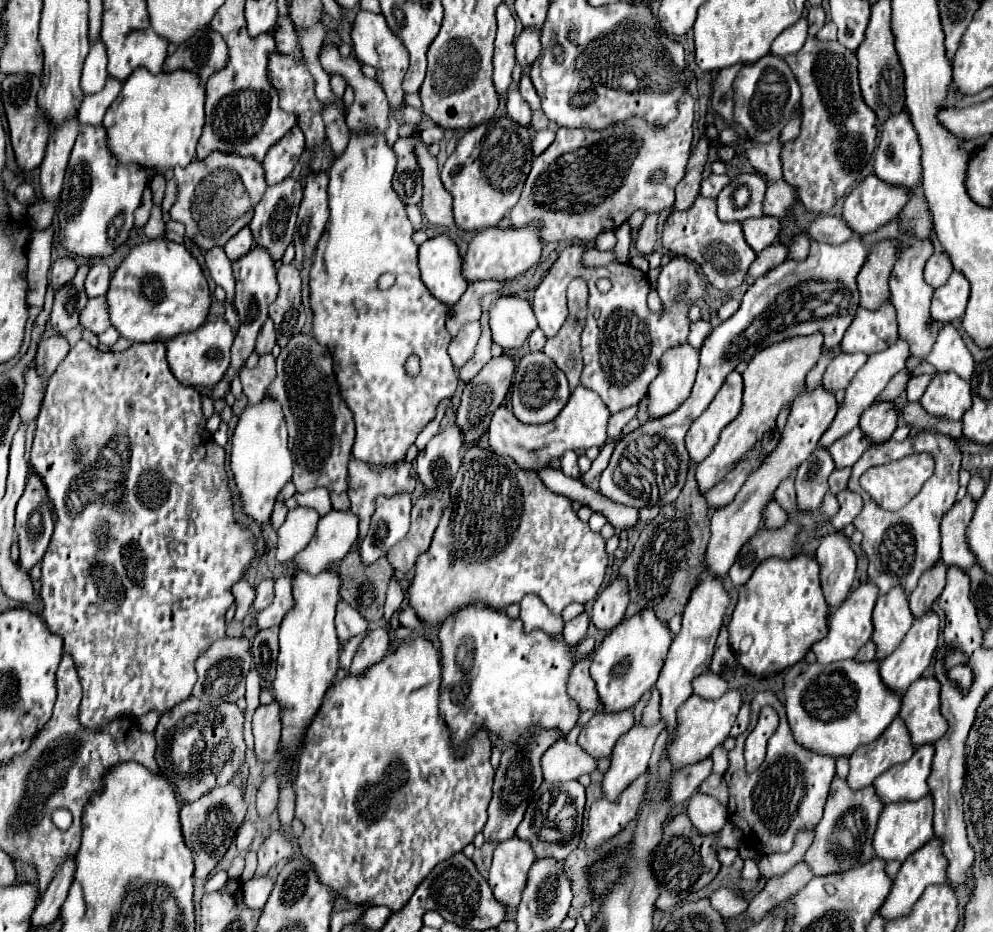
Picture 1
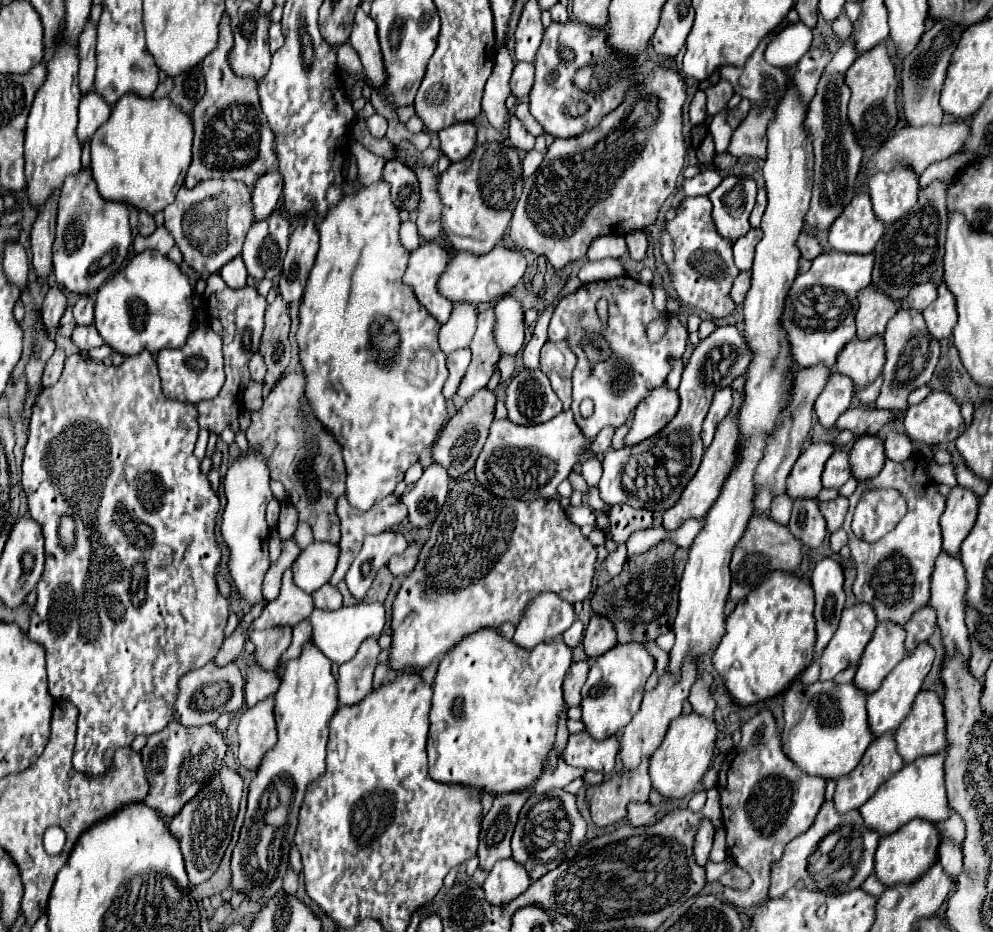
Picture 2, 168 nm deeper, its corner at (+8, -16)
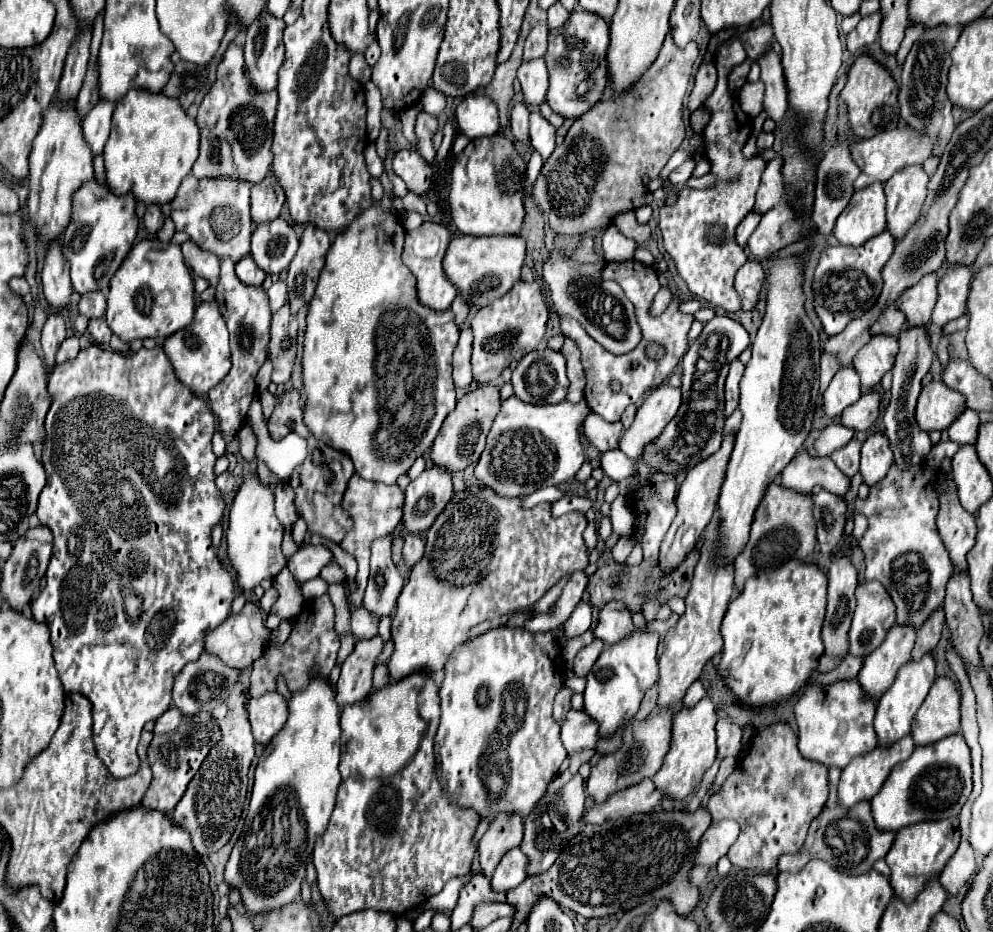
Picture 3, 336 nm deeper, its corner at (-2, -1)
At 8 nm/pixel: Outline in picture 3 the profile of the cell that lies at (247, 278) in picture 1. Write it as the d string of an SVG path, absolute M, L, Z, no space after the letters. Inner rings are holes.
M231 259L221 261L221 281L217 285L215 299L219 303L219 309L223 313L229 333L231 333L233 367L227 373L227 377L209 391L209 403L211 403L213 415L219 423L219 431L227 437L233 437L247 421L247 411L249 411L249 405L251 405L255 391L257 391L255 375L267 359L271 309L269 309L269 299L267 299L267 293L263 291L263 287L251 287L251 285L245 285L237 279Z

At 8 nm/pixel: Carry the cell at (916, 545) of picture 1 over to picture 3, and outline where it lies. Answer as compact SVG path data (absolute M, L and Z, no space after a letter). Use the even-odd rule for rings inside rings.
M893 465L887 477L871 487L869 499L857 499L855 513L865 513L869 519L869 529L859 543L865 553L865 579L879 579L889 589L897 605L899 625L919 629L919 625L943 605L945 585L953 573L953 565L937 531L939 495L935 481L939 473L929 473L925 467L913 467L911 479L901 477L903 473ZM893 489L897 493L895 501L891 495Z

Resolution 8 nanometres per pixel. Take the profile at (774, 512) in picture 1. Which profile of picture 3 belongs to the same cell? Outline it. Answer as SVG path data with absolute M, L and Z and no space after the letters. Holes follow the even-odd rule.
M805 449L799 451L795 455L795 459L783 469L781 473L781 483L787 485L789 489L795 489L799 493L811 493L813 487L817 483L821 483L825 487L825 491L831 491L831 493L837 493L841 497L845 497L845 493L849 491L849 479L843 477L843 473L835 467L835 463L831 461L831 457L813 457L809 455Z

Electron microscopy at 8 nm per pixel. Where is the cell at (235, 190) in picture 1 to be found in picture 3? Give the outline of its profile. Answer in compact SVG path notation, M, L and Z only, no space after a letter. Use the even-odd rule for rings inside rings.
M187 175L171 201L171 219L177 231L187 233L199 247L215 253L219 259L229 257L233 263L249 255L253 221L249 215L249 183L221 179L195 179Z

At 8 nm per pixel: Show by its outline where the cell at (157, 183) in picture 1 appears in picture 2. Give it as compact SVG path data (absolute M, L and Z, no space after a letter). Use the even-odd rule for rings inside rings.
M141 212L139 214L139 234L141 236L149 236L149 234L153 234L153 230L155 230L155 220L153 220L153 216L149 214L149 212Z

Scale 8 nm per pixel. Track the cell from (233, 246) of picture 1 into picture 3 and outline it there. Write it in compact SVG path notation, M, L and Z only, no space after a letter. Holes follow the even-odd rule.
M243 257L239 265L235 265L235 271L237 271L237 277L247 285L263 285L265 281L265 273L255 265L251 257Z

